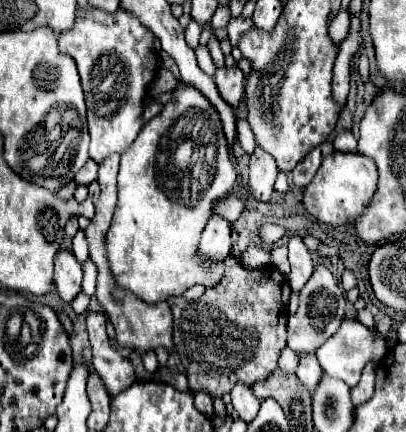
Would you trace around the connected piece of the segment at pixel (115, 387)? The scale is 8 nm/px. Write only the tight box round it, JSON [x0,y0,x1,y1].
[86,312,134,396]

